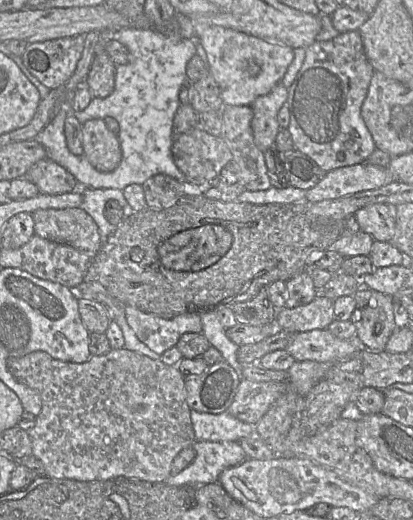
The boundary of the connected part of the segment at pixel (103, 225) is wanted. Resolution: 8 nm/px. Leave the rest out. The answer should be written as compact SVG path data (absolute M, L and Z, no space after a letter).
M82 188L82 198L80 208L85 210L95 221L102 244L117 229L117 226L111 224L104 213L105 205L108 201L115 200L120 204L124 212L123 221L135 212L129 206L122 190Z

